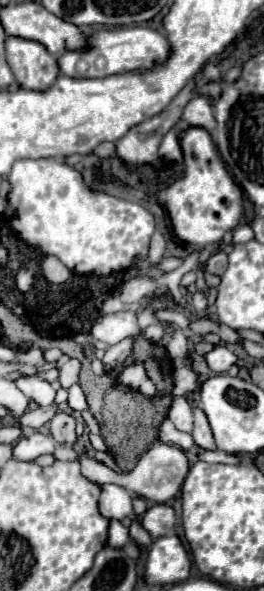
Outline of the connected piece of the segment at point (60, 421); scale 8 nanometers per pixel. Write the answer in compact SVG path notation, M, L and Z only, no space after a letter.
M56 413L50 421L50 435L56 443L72 447L76 441L74 427L76 427L76 421L68 413Z

